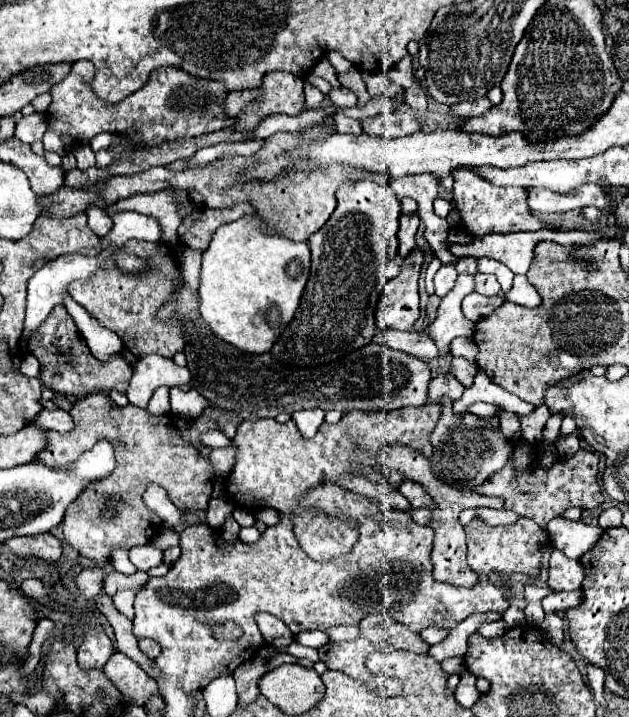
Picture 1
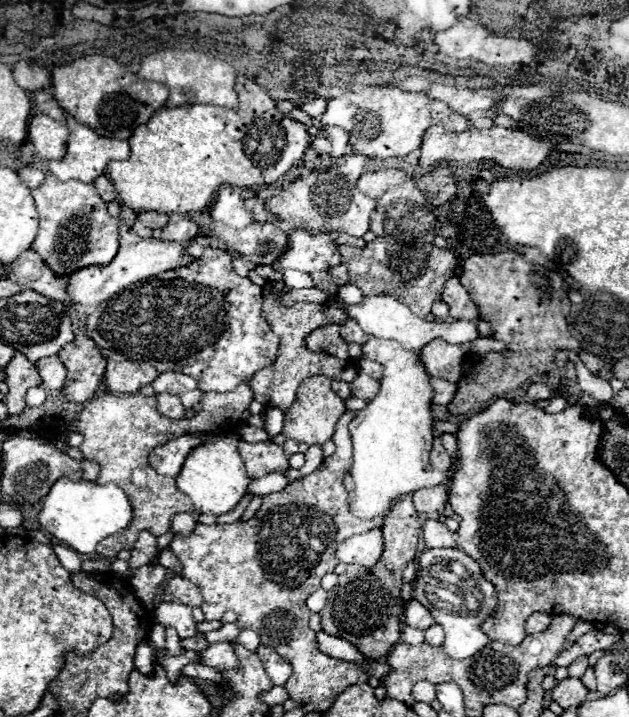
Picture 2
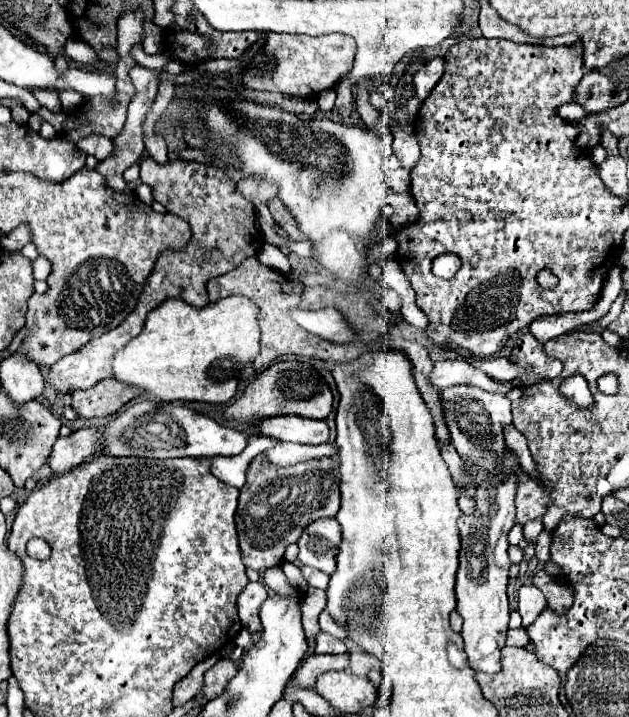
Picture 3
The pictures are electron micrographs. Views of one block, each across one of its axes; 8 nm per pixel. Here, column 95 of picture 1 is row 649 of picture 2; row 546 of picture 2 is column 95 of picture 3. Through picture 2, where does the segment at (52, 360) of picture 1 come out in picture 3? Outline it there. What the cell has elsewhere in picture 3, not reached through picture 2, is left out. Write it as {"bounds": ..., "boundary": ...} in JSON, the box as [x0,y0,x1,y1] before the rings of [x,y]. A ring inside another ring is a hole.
{"bounds":[72,378,144,418],"boundary":[[[106,378],[88,390],[72,390],[72,408],[78,412],[80,418],[94,418],[94,416],[110,416],[144,390],[138,386],[122,386],[116,378]]]}

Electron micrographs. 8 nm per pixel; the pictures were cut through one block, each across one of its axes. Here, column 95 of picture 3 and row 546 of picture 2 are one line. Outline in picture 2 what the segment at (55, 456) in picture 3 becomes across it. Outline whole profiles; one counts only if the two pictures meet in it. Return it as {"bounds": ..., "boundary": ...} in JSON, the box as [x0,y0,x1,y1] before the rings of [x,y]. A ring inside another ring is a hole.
{"bounds":[422,520,456,548],"boundary":[[[426,520],[424,528],[422,528],[422,536],[424,536],[424,542],[428,548],[452,548],[452,546],[456,546],[454,534],[442,522],[436,522],[436,520]]]}

